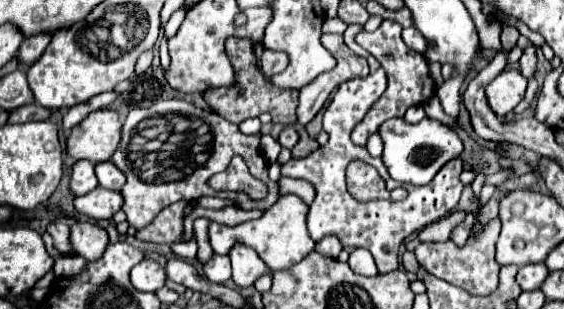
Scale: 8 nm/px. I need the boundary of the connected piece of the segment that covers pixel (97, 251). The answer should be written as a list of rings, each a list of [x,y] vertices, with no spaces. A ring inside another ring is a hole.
[[[76,222],[70,228],[70,240],[78,256],[82,256],[88,262],[94,262],[104,254],[108,246],[108,232],[98,224]]]

